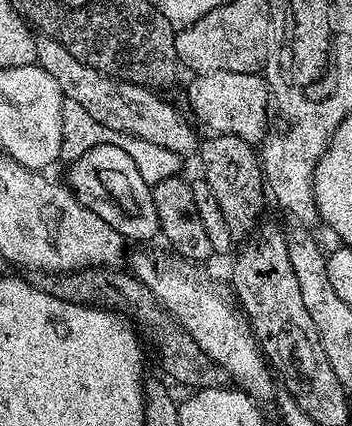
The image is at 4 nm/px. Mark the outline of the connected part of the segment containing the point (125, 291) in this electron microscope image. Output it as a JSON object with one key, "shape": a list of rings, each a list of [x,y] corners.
{"shape":[[[85,267],[82,271],[42,273],[37,276],[36,286],[49,298],[68,301],[72,305],[105,307],[107,311],[116,311],[128,317],[139,336],[148,344],[149,350],[151,347],[158,354],[158,363],[166,370],[167,380],[175,379],[176,382],[190,387],[189,389],[225,388],[228,383],[225,369],[212,361],[212,357],[208,357],[208,353],[204,353],[204,349],[200,349],[196,341],[192,341],[188,332],[172,318],[160,300],[133,273],[126,269],[118,270],[122,269]]]}

